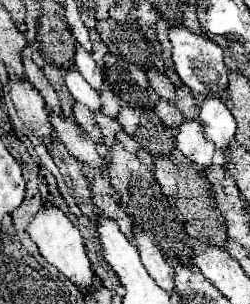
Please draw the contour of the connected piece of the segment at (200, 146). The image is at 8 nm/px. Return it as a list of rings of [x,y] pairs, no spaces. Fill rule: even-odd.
[[[185,119],[177,133],[177,147],[179,151],[193,163],[201,167],[209,167],[213,163],[215,147],[209,143],[201,131],[201,125],[193,119]]]

